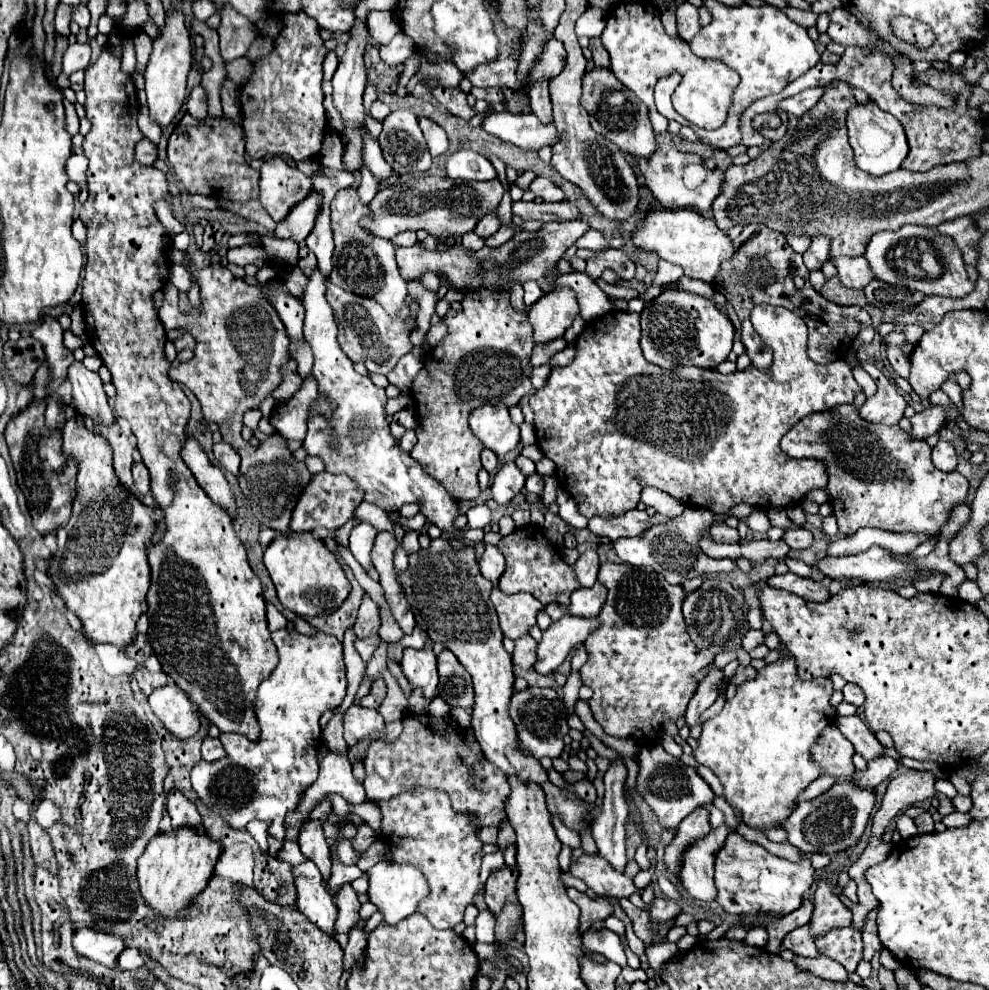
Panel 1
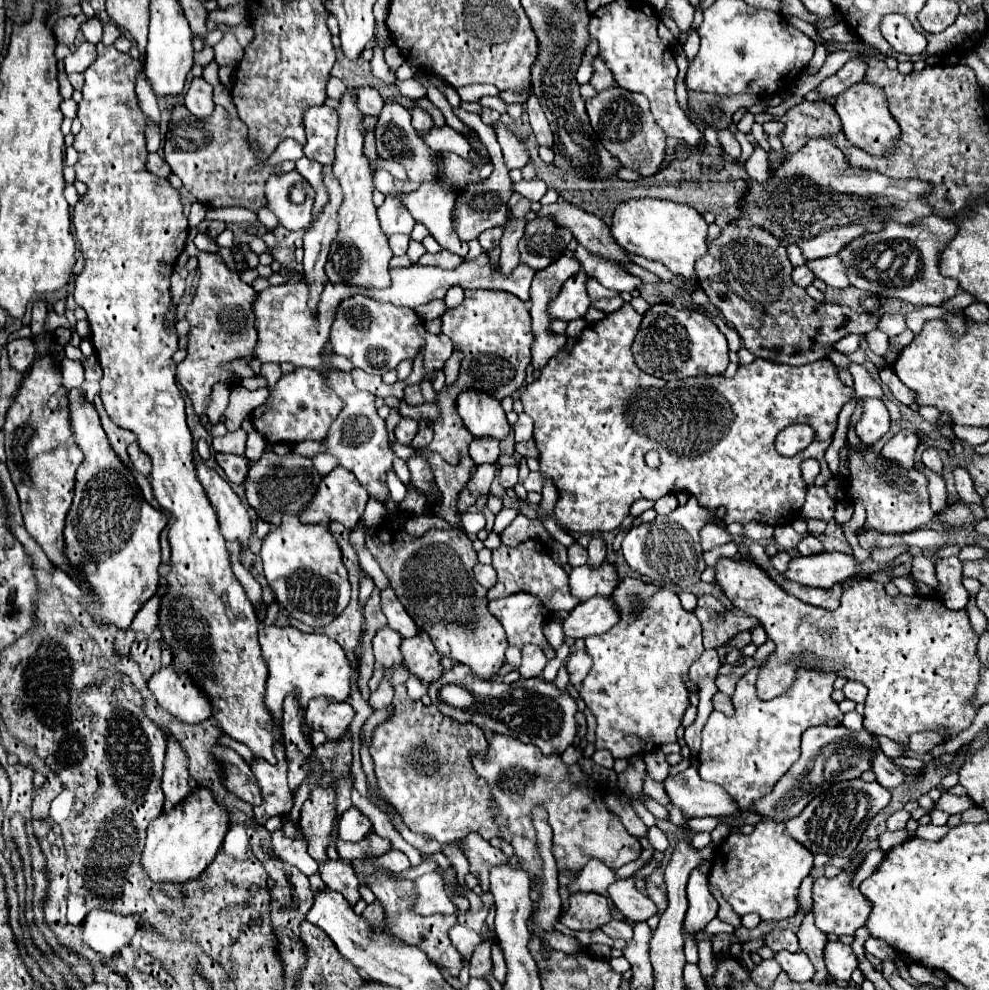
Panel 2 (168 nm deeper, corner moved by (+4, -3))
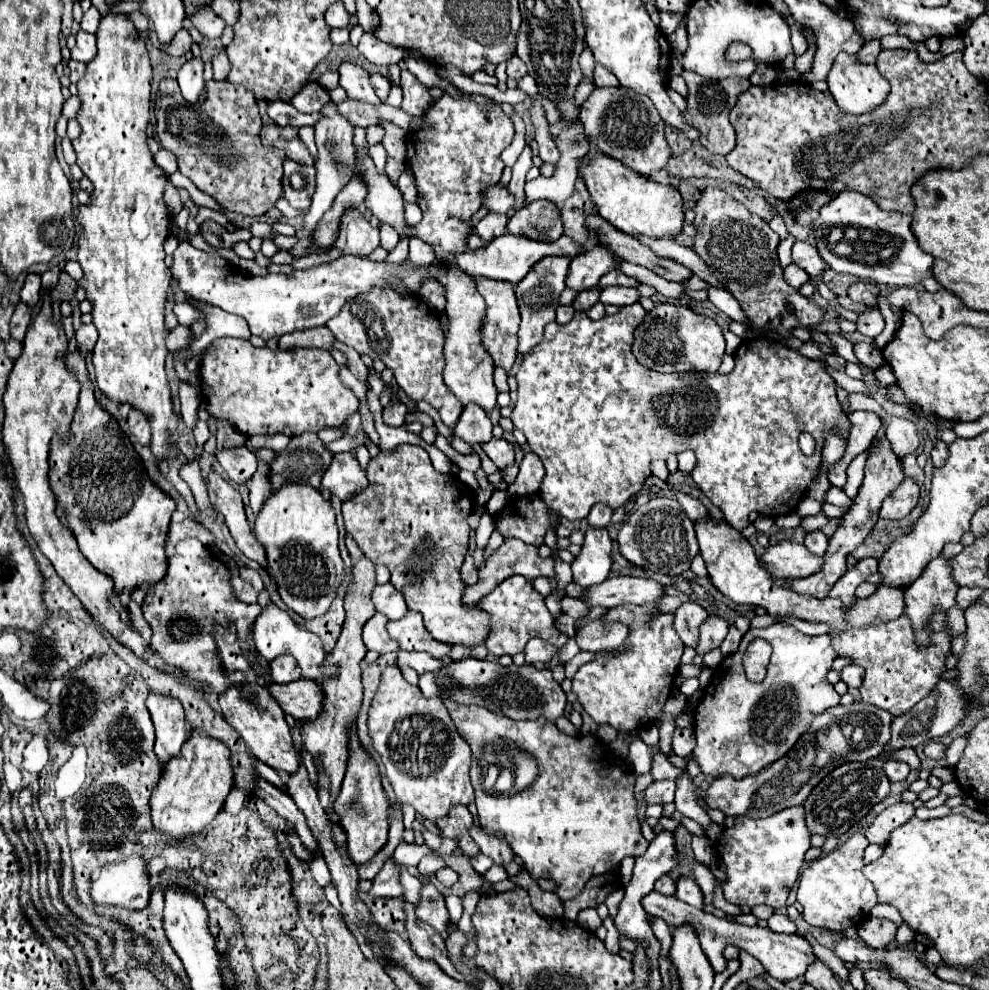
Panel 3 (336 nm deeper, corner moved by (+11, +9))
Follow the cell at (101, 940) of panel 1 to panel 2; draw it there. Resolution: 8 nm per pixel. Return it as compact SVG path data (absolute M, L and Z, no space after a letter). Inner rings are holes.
M93 909L83 923L83 943L103 957L111 957L129 945L137 927L139 915L121 915L115 911Z

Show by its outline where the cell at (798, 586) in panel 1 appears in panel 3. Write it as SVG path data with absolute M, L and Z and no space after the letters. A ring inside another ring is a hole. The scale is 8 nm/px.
M880 437L876 439L870 449L868 449L868 461L866 461L866 467L864 467L864 483L854 499L854 505L852 509L842 517L842 523L838 527L838 531L834 533L834 537L830 539L828 543L828 549L826 549L826 561L824 561L824 569L812 577L806 577L806 579L792 579L790 581L790 589L796 591L796 593L808 593L808 595L814 595L818 599L824 599L830 589L834 587L834 583L844 575L846 571L846 557L866 539L866 535L872 531L876 519L878 519L878 509L884 501L884 497L888 497L888 493L892 489L896 489L900 485L900 481L904 479L904 469L902 469L902 461L900 457L896 457L896 453L892 451L890 447L890 441L888 437Z

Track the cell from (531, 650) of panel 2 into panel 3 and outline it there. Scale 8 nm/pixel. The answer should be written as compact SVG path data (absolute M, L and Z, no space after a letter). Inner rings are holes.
M530 639L524 647L526 653L526 663L548 663L550 657L554 655L554 645L546 643L544 639Z

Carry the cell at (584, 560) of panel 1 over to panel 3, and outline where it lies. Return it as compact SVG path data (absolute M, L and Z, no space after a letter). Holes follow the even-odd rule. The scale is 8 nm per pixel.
M594 505L590 515L588 515L588 525L592 529L600 529L600 527L606 527L610 523L610 517L612 517L612 509L606 507L606 505Z

